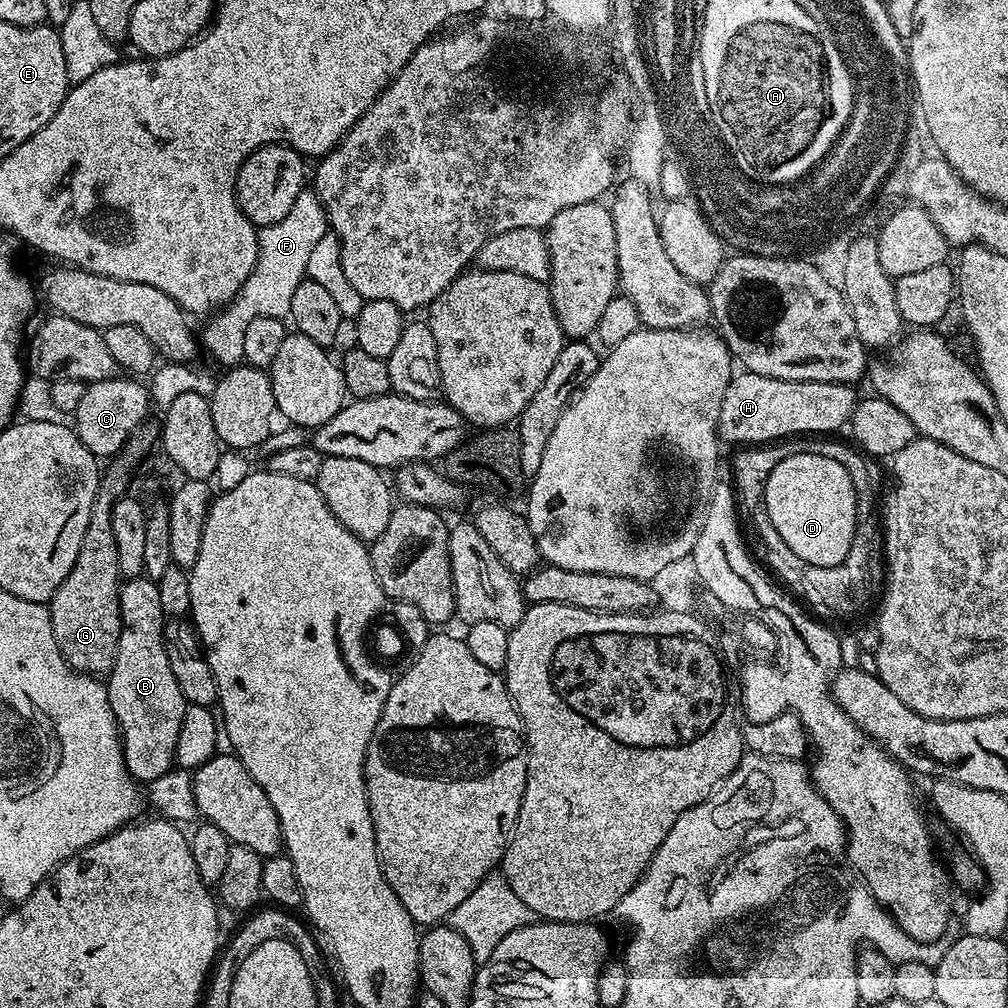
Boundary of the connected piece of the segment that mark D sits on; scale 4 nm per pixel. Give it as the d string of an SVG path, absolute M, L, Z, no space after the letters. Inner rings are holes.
M810 453L786 457L764 483L762 499L770 522L798 558L814 566L838 566L850 553L856 528L854 476L834 458Z

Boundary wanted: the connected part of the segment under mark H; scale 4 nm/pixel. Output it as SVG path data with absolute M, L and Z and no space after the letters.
M740 370L733 375L726 386L726 394L722 398L722 414L720 415L719 437L728 440L735 446L763 446L781 438L796 438L801 434L836 434L840 427L847 425L852 419L852 411L858 403L857 389L851 384L835 384L834 382L790 382L778 378L766 378L762 374L754 374Z

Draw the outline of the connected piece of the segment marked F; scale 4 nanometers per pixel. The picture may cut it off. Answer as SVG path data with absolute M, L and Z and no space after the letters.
M305 188L300 191L298 198L295 199L294 206L291 207L290 213L282 218L281 222L272 223L257 231L259 238L260 254L255 262L255 268L247 276L241 291L232 299L231 303L225 305L220 311L215 313L208 321L208 326L201 333L201 341L210 355L214 356L224 367L235 367L243 361L243 335L246 328L258 317L278 317L283 319L288 316L290 300L294 296L295 290L306 278L310 255L314 252L314 247L318 242L329 233L328 216L325 214L325 208L321 200L316 196L313 189Z

